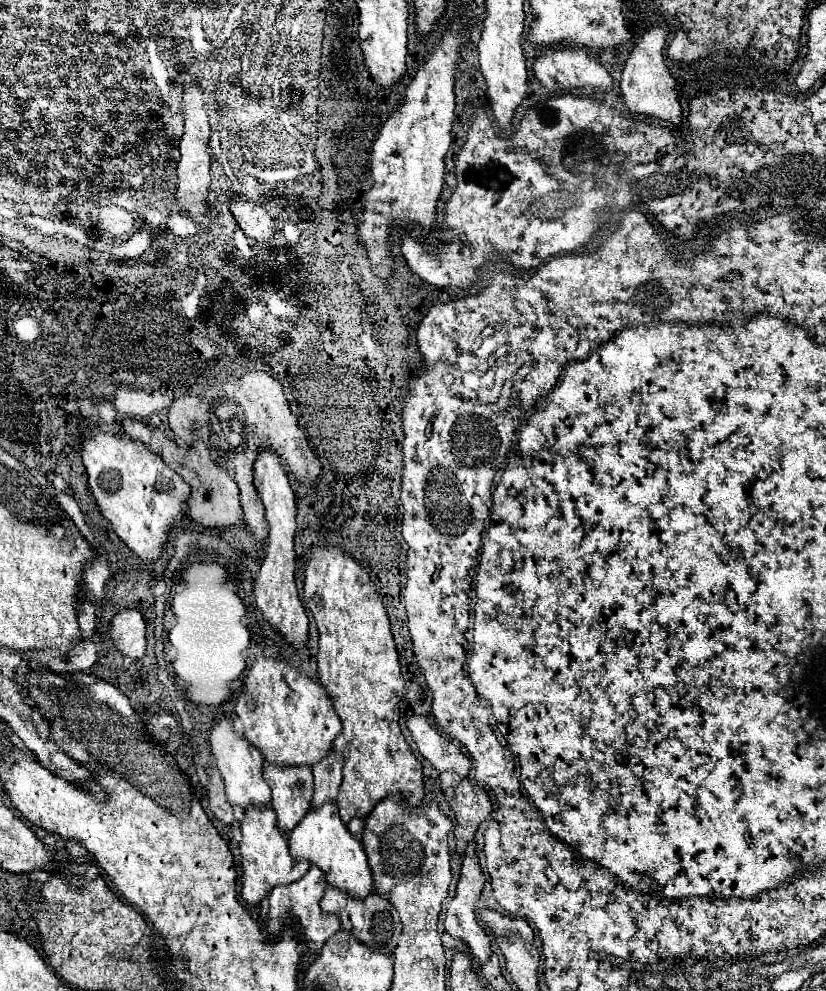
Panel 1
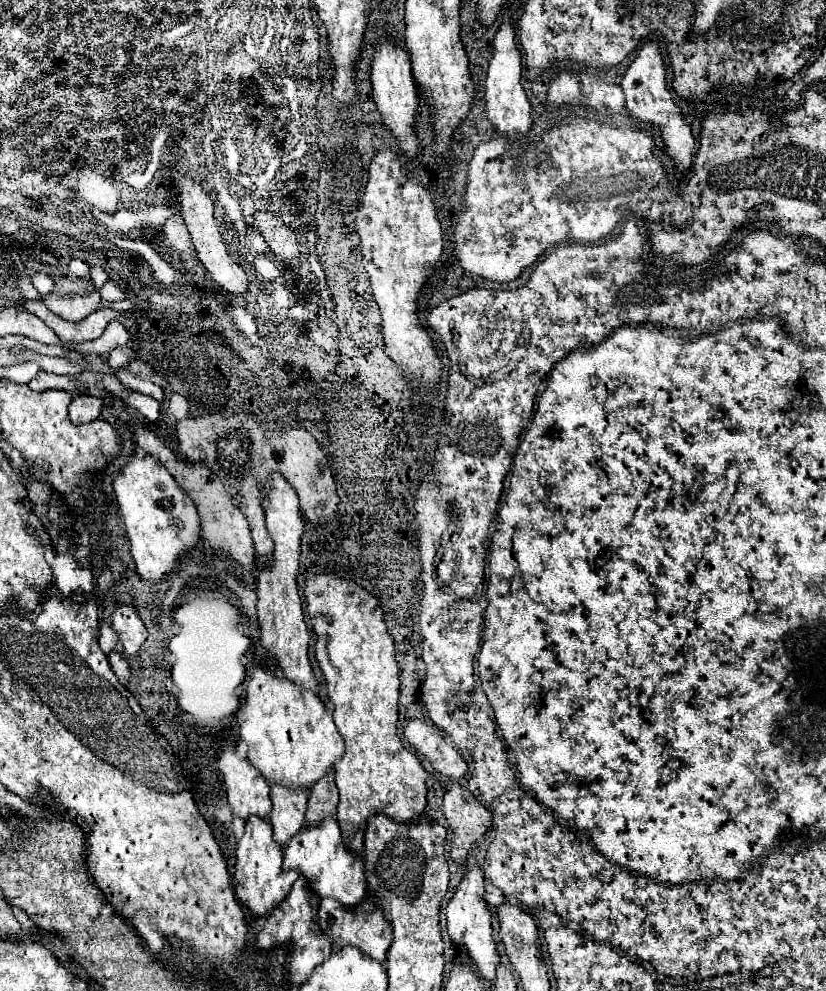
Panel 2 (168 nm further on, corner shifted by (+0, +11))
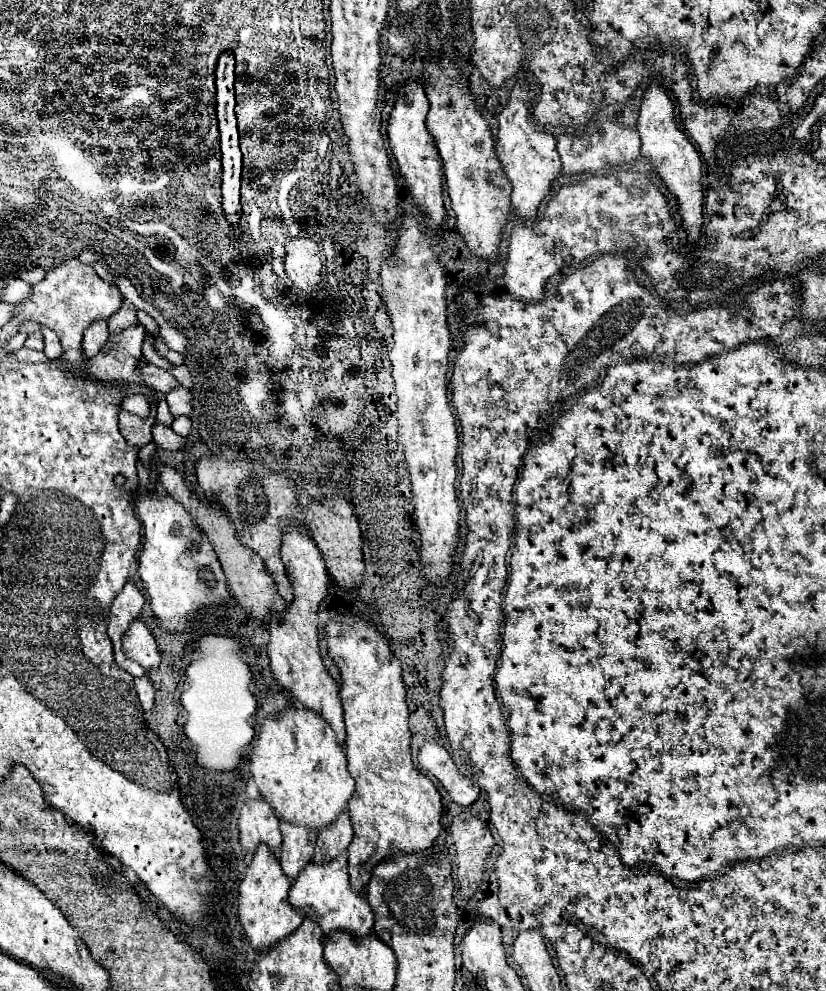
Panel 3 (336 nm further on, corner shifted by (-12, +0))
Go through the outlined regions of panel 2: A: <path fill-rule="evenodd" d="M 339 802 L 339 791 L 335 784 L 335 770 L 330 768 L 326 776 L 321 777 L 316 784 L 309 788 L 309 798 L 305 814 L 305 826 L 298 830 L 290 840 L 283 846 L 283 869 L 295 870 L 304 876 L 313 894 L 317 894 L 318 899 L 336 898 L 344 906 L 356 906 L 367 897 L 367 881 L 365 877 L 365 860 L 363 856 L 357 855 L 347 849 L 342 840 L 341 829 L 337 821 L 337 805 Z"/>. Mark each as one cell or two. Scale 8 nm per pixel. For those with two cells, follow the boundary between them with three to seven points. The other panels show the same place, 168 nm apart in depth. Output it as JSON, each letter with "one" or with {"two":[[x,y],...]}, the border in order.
{"A":{"two":[[336,816],[328,815],[317,824],[305,825]]}}

